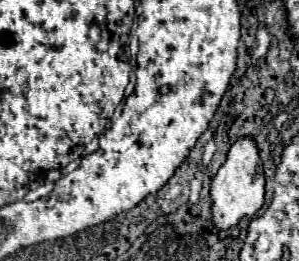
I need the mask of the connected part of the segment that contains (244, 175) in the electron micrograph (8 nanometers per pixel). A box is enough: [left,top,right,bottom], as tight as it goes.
[211,137,265,229]

